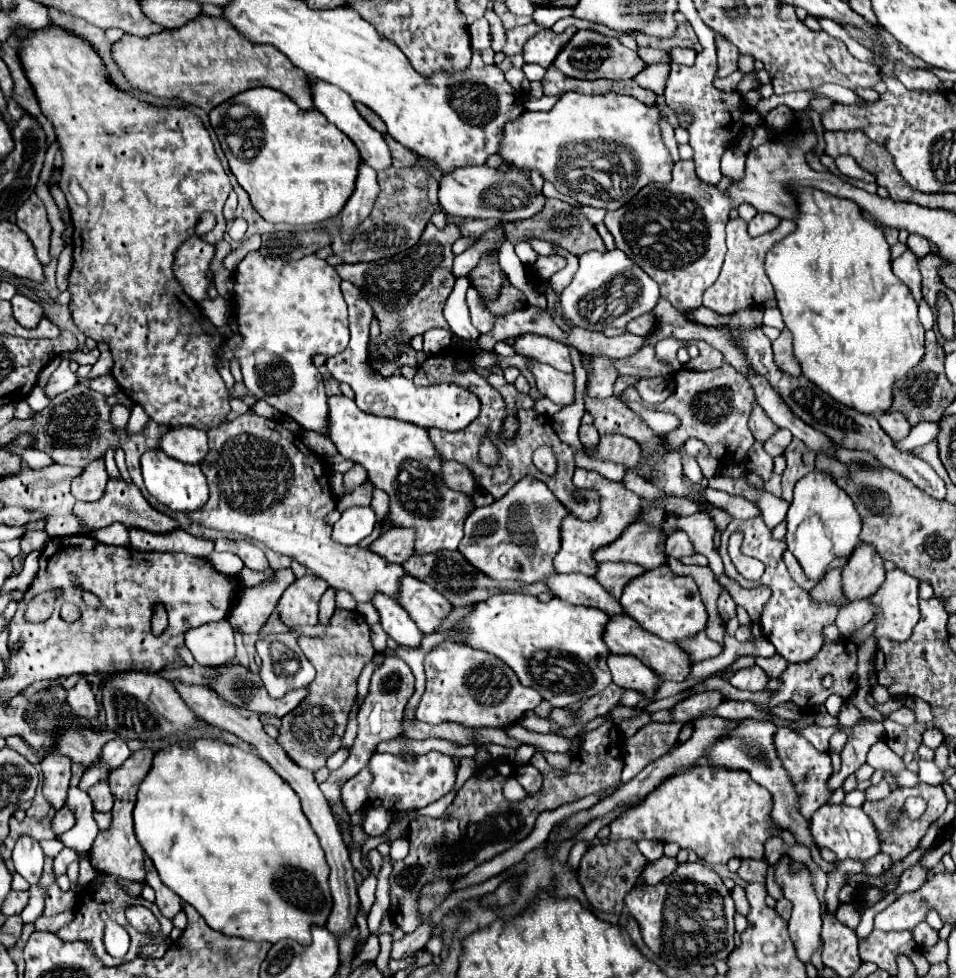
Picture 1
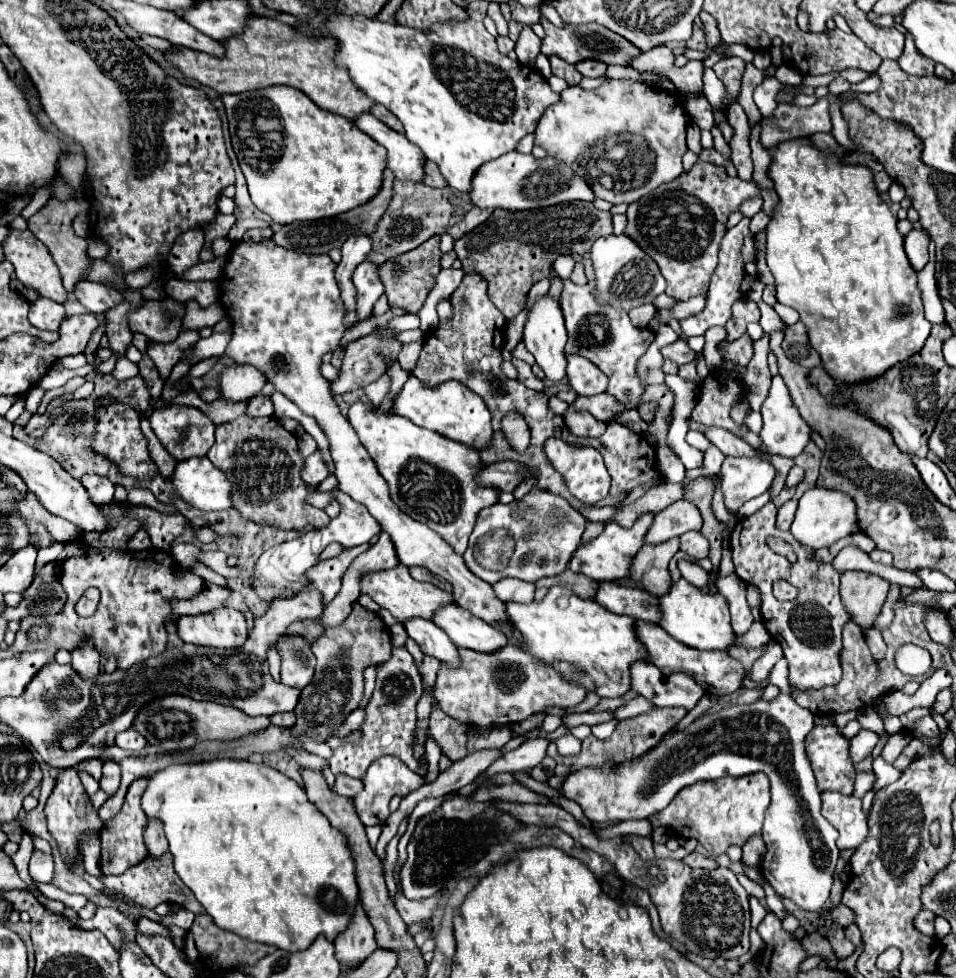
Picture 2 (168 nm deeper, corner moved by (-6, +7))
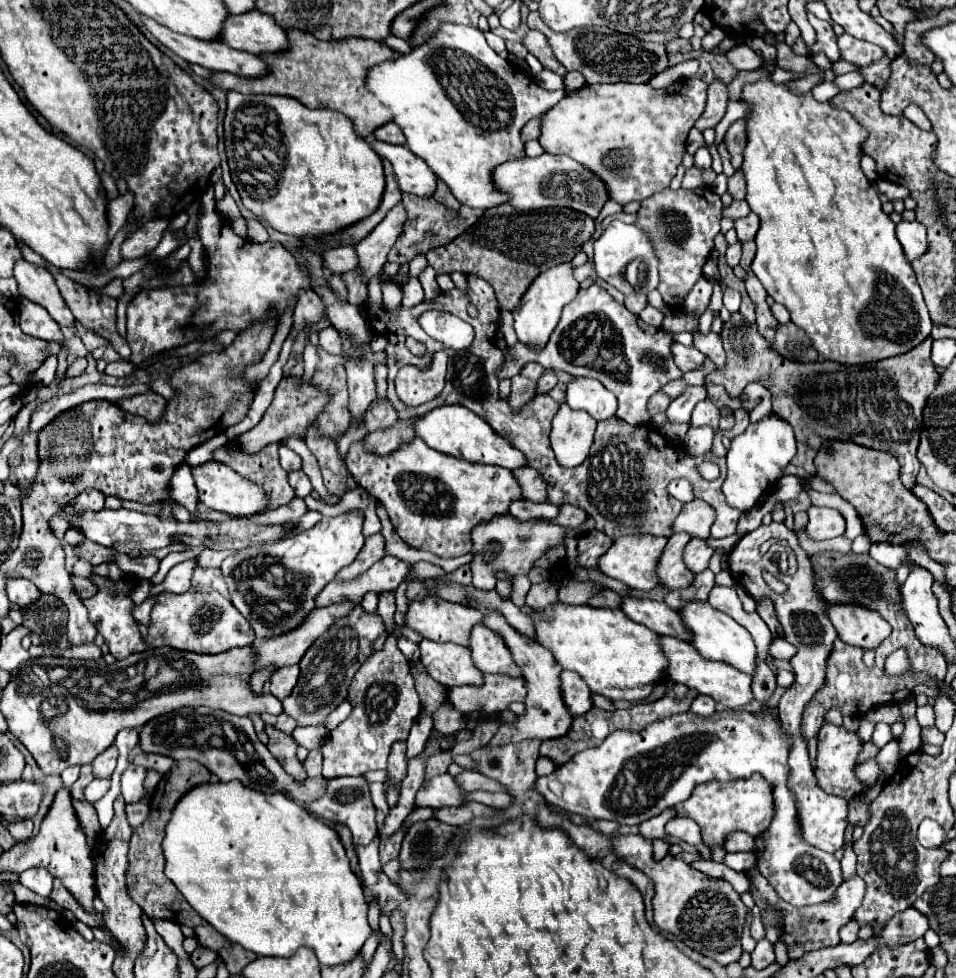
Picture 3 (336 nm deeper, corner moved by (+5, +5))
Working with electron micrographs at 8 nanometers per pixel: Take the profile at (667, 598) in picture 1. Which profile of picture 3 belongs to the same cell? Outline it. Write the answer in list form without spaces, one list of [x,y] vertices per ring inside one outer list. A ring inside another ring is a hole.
[[[689,602],[683,610],[681,616],[685,620],[685,626],[693,630],[693,642],[695,648],[707,658],[707,660],[719,660],[725,662],[733,668],[737,668],[739,672],[745,674],[755,674],[757,668],[757,646],[751,638],[751,634],[737,624],[731,616],[711,608],[707,602]]]

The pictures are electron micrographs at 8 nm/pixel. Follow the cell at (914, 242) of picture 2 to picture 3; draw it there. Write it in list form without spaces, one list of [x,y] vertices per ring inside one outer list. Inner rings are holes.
[[[901,220],[897,224],[897,238],[905,250],[905,256],[909,262],[919,258],[927,250],[927,238],[925,238],[925,226],[917,220],[907,222]]]

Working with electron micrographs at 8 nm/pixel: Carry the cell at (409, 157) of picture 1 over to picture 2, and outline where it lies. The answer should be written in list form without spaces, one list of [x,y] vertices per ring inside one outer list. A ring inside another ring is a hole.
[[[424,158],[422,168],[424,168],[424,180],[422,180],[424,184],[428,184],[428,186],[432,186],[432,188],[444,188],[444,186],[446,186],[446,180],[440,176],[438,166],[436,166],[434,162],[430,162],[430,160]]]

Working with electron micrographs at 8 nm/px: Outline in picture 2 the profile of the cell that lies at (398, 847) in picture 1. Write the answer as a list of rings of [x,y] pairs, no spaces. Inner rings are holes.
[[[398,883],[394,902],[396,902],[396,908],[398,908],[404,924],[414,924],[414,922],[420,922],[420,920],[428,920],[432,916],[432,912],[438,908],[442,894],[444,894],[444,890],[440,890],[436,896],[430,896],[426,900],[410,902],[403,894],[401,884]]]

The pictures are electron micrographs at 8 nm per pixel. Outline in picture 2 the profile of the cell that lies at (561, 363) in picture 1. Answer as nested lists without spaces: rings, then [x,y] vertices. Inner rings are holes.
[[[566,354],[568,362],[568,382],[582,396],[602,394],[606,390],[606,376],[586,358],[578,354]]]

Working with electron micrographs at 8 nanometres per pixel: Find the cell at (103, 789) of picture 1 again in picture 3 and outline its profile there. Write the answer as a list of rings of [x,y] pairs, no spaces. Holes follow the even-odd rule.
[[[115,746],[101,752],[91,764],[95,778],[111,778],[113,770],[115,770],[115,764],[117,764],[117,756],[119,756],[119,752],[117,752]]]

